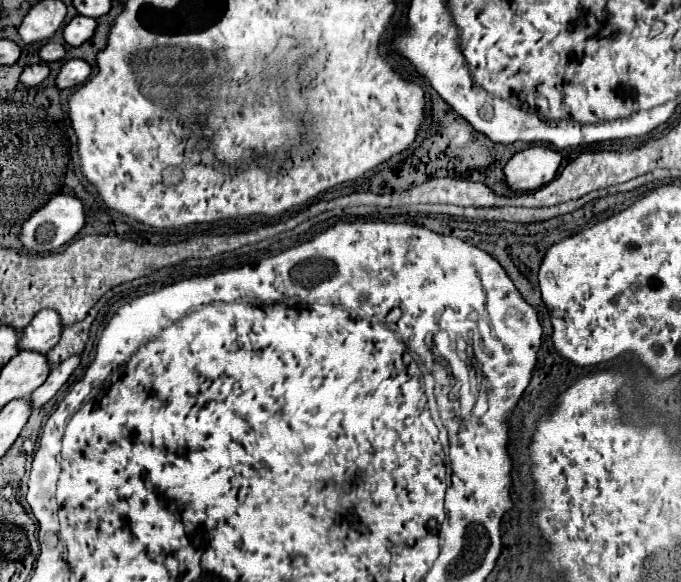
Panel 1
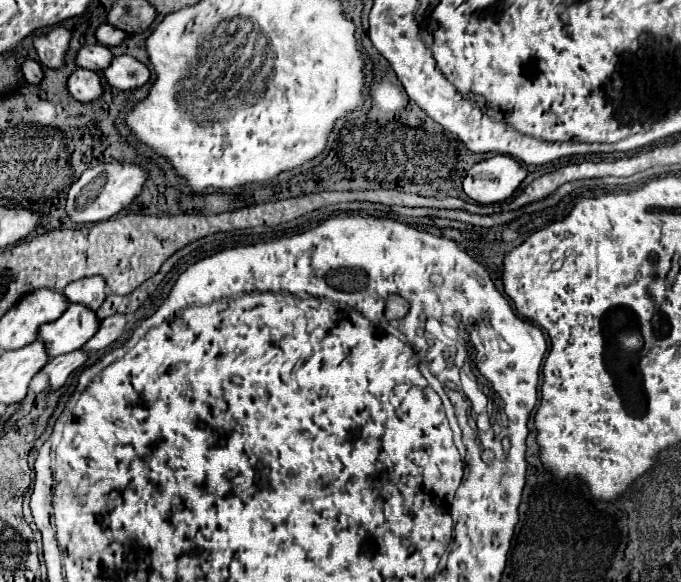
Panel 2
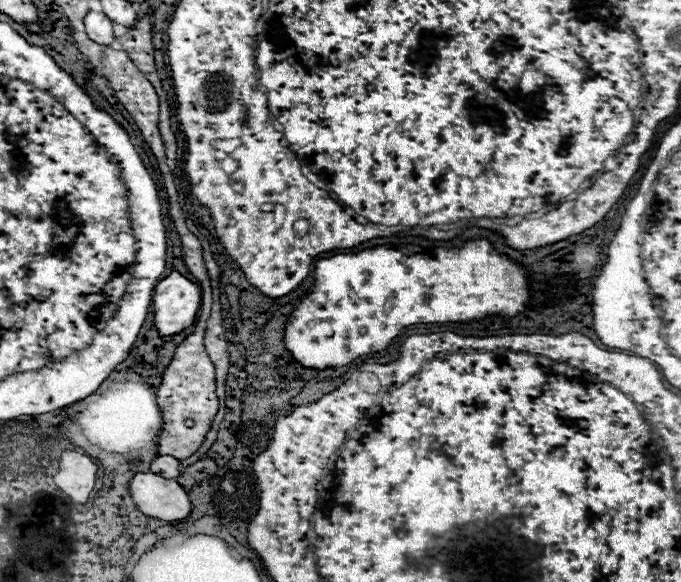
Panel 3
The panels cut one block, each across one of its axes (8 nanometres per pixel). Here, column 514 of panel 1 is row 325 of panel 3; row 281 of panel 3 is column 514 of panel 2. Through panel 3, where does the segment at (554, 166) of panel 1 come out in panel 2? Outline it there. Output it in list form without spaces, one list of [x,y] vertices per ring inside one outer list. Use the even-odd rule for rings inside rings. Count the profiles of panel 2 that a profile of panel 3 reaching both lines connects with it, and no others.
[[[492,156],[474,164],[462,180],[462,190],[478,204],[502,202],[526,178],[526,170],[510,156]]]

